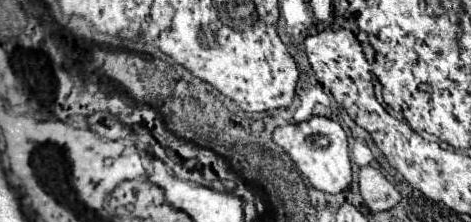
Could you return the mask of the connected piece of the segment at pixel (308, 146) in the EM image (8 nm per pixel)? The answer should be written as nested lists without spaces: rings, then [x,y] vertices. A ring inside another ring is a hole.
[[[312,117],[302,123],[288,123],[276,127],[272,133],[276,145],[296,163],[298,171],[324,193],[342,193],[352,181],[352,165],[348,157],[348,139],[342,127],[326,117]]]

